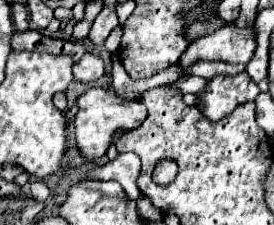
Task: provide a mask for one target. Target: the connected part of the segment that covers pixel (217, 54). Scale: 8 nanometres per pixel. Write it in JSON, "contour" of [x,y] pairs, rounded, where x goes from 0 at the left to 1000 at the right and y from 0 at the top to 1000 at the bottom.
{"contour":[[[825,107],[788,142],[737,160],[679,213],[650,293],[664,311],[701,302],[737,267],[803,267],[832,284],[898,284],[912,276],[934,222],[934,151],[927,133],[876,133],[861,107]]]}

